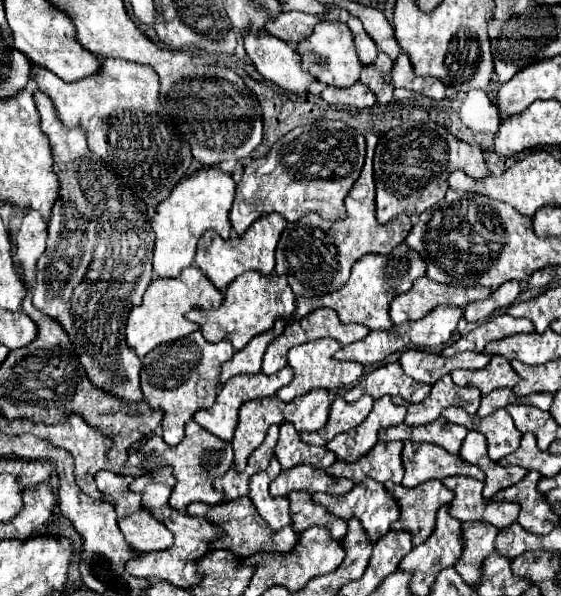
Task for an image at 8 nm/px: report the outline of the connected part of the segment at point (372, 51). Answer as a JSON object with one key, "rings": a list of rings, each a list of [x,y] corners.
{"rings":[[[350,16],[346,24],[348,24],[348,28],[352,30],[352,36],[354,36],[354,42],[356,42],[356,50],[358,50],[360,62],[362,62],[364,66],[366,66],[366,64],[372,64],[372,62],[376,60],[378,50],[376,50],[376,44],[372,42],[372,38],[364,32],[362,22],[360,22],[358,18]]]}

